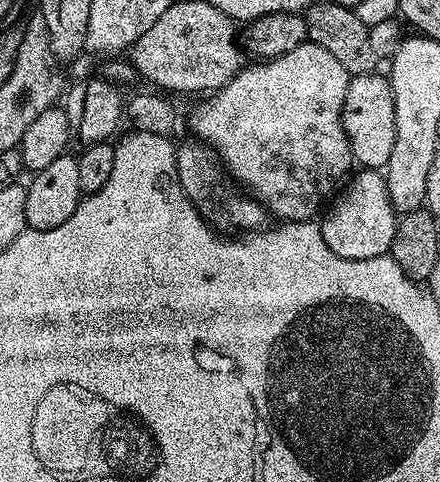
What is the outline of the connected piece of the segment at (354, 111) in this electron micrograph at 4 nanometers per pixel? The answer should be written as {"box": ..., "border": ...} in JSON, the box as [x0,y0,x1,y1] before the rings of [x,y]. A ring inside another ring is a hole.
{"box":[344,74,396,169],"border":[[[378,74],[353,76],[348,93],[344,93],[344,133],[353,162],[362,169],[385,168],[388,157],[392,157],[392,145],[396,145],[396,105],[392,97],[392,85],[385,74]]]}

